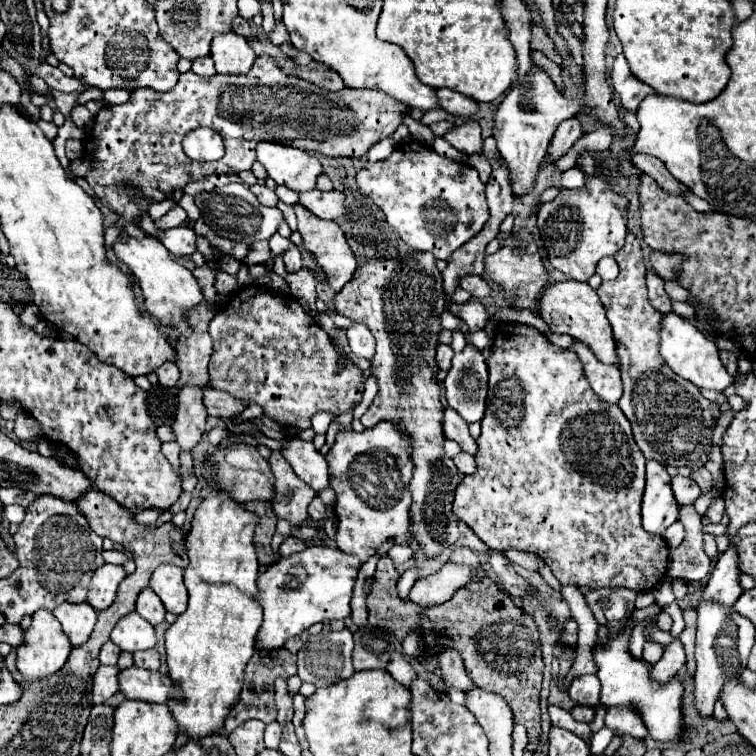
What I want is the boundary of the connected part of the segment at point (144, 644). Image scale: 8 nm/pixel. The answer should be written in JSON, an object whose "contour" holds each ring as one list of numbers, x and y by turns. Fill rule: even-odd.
{"contour":[[136,611,122,617,116,627,112,629,110,637,122,651,142,651,142,649,152,649,156,645,156,633,154,627,144,621]]}

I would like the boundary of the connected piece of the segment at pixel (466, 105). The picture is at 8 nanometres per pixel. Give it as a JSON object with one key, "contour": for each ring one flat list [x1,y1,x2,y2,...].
{"contour":[[438,89,438,99,440,99,440,107,452,115,458,117,466,117,466,115,474,115,478,111,478,101,472,101,470,97,464,97,452,89]]}

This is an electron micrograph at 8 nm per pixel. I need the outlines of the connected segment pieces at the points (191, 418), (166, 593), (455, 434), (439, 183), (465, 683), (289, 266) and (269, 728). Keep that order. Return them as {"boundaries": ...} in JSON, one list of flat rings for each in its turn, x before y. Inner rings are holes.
{"boundaries":[[[184,387,178,393,178,411,172,423,174,443,178,443,180,451,190,451,206,431,206,407,202,403,202,387]],[[168,563,158,565,156,571,152,573,150,587,162,599,166,611,174,615,180,615,186,611,188,593,184,585,184,571,180,567,174,567]],[[448,407,444,409,442,429,444,429,444,437,456,441,462,447,462,451,466,451,470,455,476,453,476,439,470,435,468,423,462,417,458,417,458,413,454,409,448,409]],[[414,139,408,143,400,143,394,153,378,163,366,163,356,175,358,191,372,199,386,215,386,221,400,233,402,241,410,245,414,251,428,251,436,259,450,259,450,255,470,241,484,223,488,221,488,205,484,197,484,183,478,177,478,171,468,163,458,163,446,157,440,157,434,149,416,143]],[[444,649,438,655,438,671,440,671,440,677,450,687,454,687,458,691,466,691,466,689,474,689,476,687,474,681,466,675,460,655,456,651,452,651,452,649]],[[290,247,284,253,284,265,286,265,286,273,296,273,302,269,302,255,298,247]],[[272,721,266,725,266,731,264,731,264,743,268,749,278,749,278,743,280,743,280,735,282,735,282,727]]]}

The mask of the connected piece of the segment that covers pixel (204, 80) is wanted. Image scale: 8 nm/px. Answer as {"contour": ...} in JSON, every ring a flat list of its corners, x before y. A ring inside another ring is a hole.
{"contour":[[260,55,256,59,256,67,238,77,224,77,224,75,212,75,212,77,200,77,192,71,186,71,180,75,174,89,166,93,158,93,154,89,136,89,132,91,132,97,124,105,104,105,100,113,94,117,94,125,90,127,84,145,86,153,92,157,92,169,86,173,86,181,94,191,94,197,114,211,118,215,118,225,140,225,142,215,148,213,152,203,168,199,176,187,186,187,190,181,206,179,214,173,240,173,244,169,250,169,256,161,256,143,258,141,278,141,284,145,294,145,304,151,318,151,322,155,330,157,362,157,366,151,378,143,380,139,392,135,396,127,402,123,402,115,408,111,408,107,380,91,374,89,342,89,342,91,326,91,310,81,304,81,294,75,286,75,272,57],[224,109,258,109,258,127,238,125,226,117],[196,127,210,127,216,129,222,139,226,153,218,161,192,161,184,149,182,139,186,133,190,133]]}

